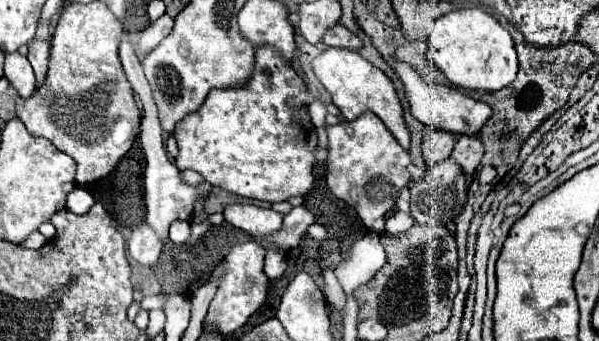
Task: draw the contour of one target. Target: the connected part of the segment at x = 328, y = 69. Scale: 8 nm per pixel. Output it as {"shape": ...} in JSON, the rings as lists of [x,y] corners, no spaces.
{"shape":[[[326,47],[318,57],[314,57],[312,69],[314,69],[316,77],[320,79],[320,83],[324,85],[324,89],[330,93],[332,103],[340,109],[344,119],[352,121],[358,115],[362,115],[364,111],[372,111],[384,121],[384,125],[390,129],[390,133],[396,137],[396,141],[406,151],[410,151],[410,133],[408,133],[404,119],[402,119],[400,99],[396,95],[392,81],[378,67],[368,63],[360,53],[356,53],[352,49]]]}

